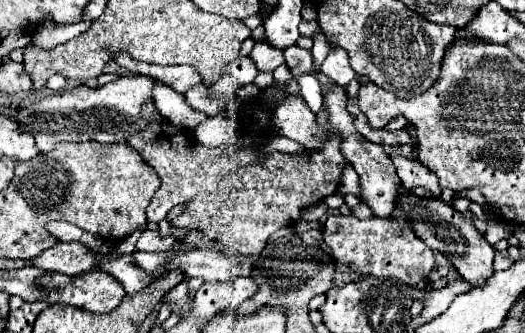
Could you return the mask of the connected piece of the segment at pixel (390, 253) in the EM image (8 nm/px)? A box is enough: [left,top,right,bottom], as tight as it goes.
[323,207,435,287]

